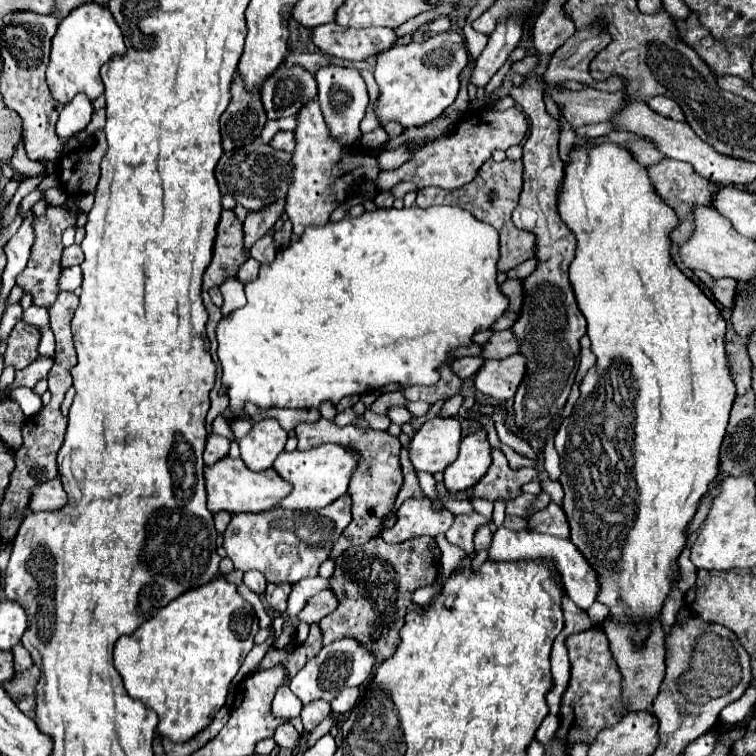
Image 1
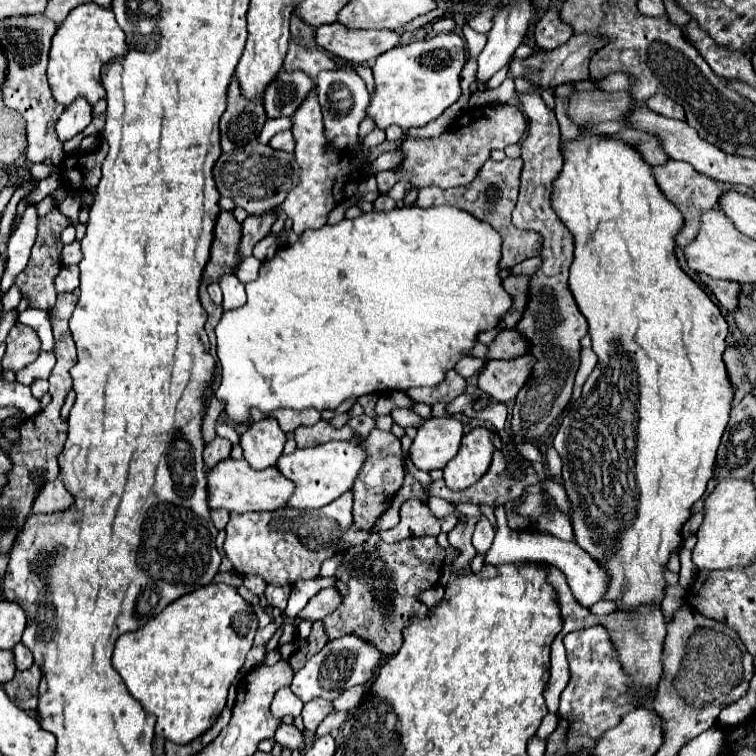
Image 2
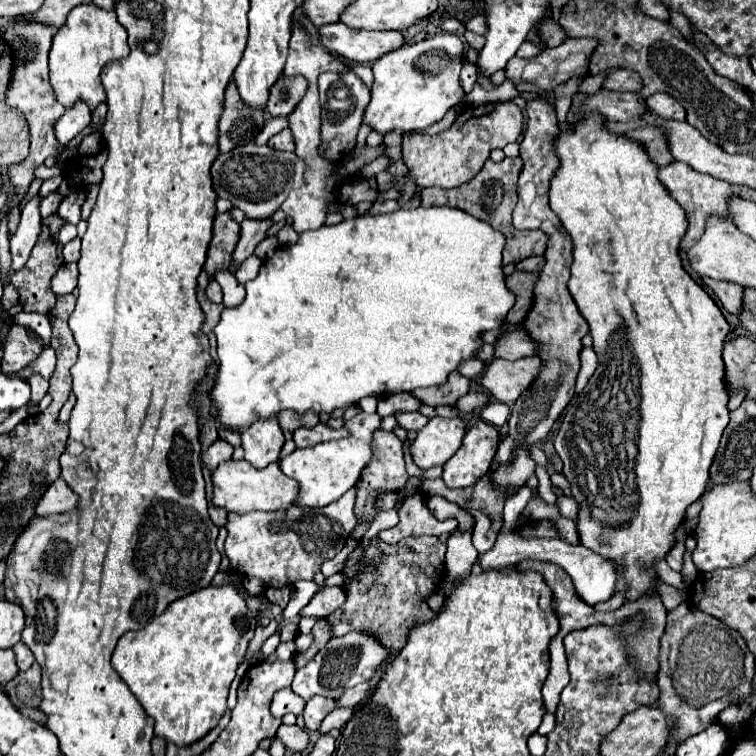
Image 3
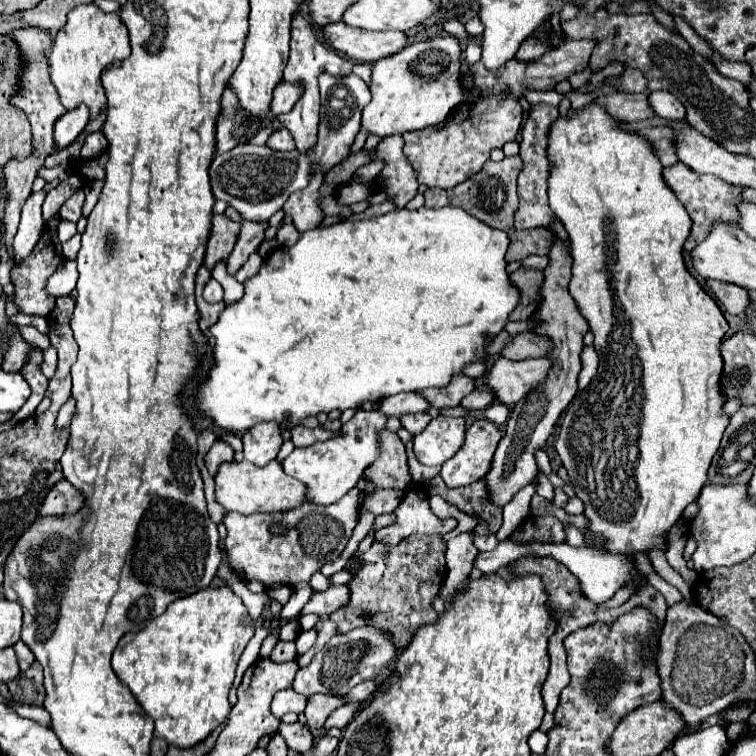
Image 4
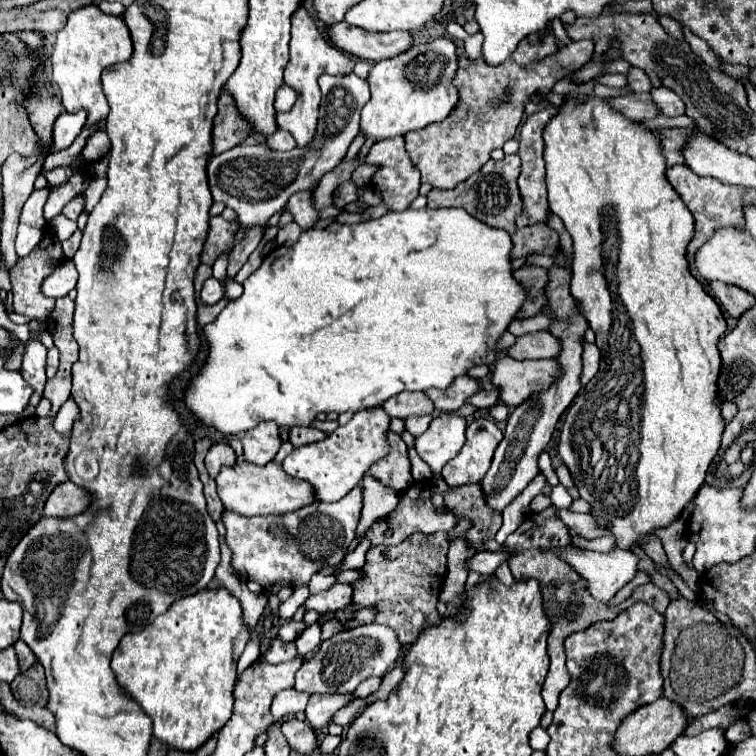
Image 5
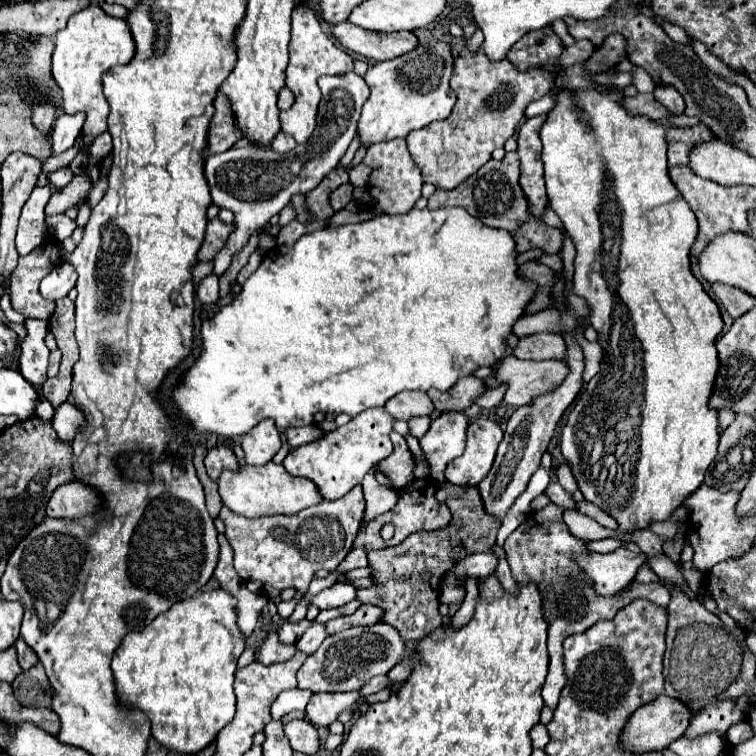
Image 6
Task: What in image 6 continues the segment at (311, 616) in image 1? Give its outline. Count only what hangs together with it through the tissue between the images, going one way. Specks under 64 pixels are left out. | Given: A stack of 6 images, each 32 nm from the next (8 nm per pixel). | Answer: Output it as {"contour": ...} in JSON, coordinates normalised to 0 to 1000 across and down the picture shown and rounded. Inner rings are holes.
{"contour":[[[442,772],[439,778],[431,778],[423,786],[410,788],[407,796],[421,807],[434,807],[460,799],[463,794],[468,794],[468,788],[471,788],[471,778],[466,772]]]}

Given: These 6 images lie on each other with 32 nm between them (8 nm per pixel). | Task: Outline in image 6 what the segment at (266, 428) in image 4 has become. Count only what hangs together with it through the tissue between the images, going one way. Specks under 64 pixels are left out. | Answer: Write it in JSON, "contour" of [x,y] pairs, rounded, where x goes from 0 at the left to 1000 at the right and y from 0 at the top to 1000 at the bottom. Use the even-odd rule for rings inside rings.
{"contour":[[[347,556],[344,561],[339,561],[339,566],[333,566],[333,571],[328,571],[328,577],[320,579],[325,614],[354,614],[370,595],[370,587],[373,585],[365,561],[360,561],[360,556]]]}

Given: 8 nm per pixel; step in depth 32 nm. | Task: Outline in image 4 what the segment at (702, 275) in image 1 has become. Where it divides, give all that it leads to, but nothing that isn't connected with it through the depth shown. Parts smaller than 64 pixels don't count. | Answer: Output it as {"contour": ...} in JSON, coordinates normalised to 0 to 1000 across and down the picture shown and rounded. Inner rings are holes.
{"contour":[[[934,370],[934,376],[942,381],[947,394],[966,415],[974,415],[974,418],[984,415],[989,405],[989,386],[984,381],[963,373],[950,373],[950,370]]]}

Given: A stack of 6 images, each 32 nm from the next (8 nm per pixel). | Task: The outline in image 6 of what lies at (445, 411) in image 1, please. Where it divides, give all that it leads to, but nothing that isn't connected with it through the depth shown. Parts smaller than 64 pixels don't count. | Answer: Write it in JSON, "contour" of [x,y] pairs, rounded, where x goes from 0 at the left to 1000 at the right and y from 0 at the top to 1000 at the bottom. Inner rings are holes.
{"contour":[[[659,511],[653,516],[646,516],[640,521],[635,521],[632,526],[627,526],[627,534],[632,534],[635,540],[643,540],[643,542],[653,542],[656,537],[664,534],[664,521],[669,519],[669,511]]]}

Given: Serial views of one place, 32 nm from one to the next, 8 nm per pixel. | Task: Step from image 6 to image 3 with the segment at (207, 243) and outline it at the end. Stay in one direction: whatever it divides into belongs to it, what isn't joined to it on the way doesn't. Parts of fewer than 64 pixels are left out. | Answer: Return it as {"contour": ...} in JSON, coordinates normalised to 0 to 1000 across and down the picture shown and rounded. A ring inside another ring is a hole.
{"contour":[[[288,283],[283,288],[283,307],[280,320],[275,331],[275,341],[270,349],[270,357],[275,360],[275,368],[280,370],[288,357],[302,357],[307,349],[307,333],[317,315],[317,296],[307,291],[307,286]]]}

